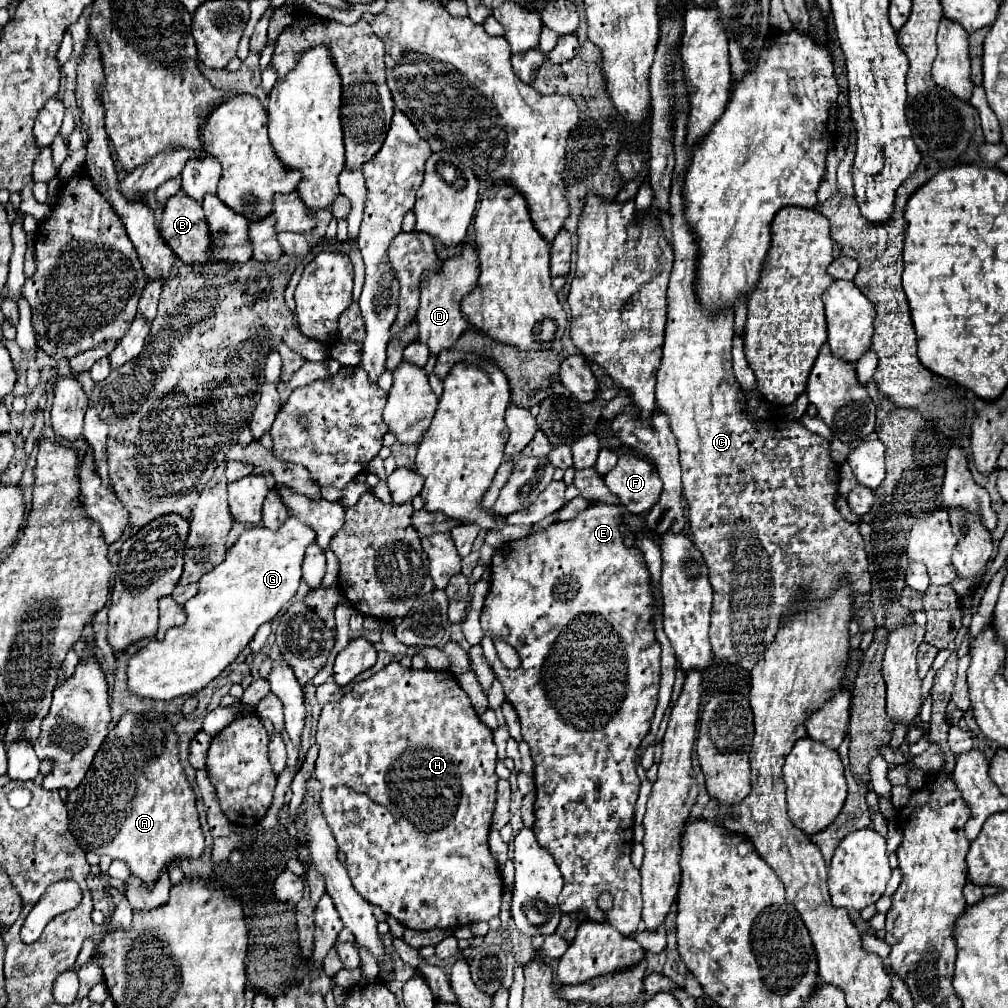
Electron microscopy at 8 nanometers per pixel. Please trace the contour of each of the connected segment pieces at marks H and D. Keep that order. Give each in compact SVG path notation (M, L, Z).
M392 662L372 678L358 682L350 692L346 692L338 702L322 708L318 720L318 760L316 760L316 778L322 782L322 802L328 826L336 838L338 850L346 854L346 868L356 892L366 898L370 904L378 904L386 914L394 916L400 924L412 930L456 930L468 926L472 922L488 922L498 916L504 882L500 876L500 868L494 860L494 854L488 846L488 832L492 824L494 804L496 804L496 744L492 740L492 730L480 722L476 716L470 698L460 688L454 674L448 670L410 670Z
M468 244L464 246L460 256L440 262L438 270L424 272L424 278L420 282L420 306L416 312L416 324L418 324L418 342L426 344L432 356L438 356L446 348L452 348L468 328L468 322L462 318L460 304L464 296L468 296L476 288L476 282L478 282L476 250Z

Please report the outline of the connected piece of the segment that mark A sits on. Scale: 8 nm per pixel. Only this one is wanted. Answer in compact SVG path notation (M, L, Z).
M126 712L122 714L120 722L110 730L110 734L106 736L106 740L102 742L100 750L96 752L94 756L94 762L88 770L88 774L84 776L84 782L72 790L68 794L68 818L70 818L70 824L68 824L68 830L70 834L76 838L76 842L80 842L80 846L90 852L90 848L98 854L98 856L110 856L110 858L118 858L122 862L128 864L130 868L130 874L140 878L144 882L144 886L152 888L158 880L158 874L170 864L170 862L176 862L176 860L194 860L194 858L200 858L202 850L204 850L204 836L202 836L202 830L200 830L200 820L198 820L198 812L196 812L196 796L186 780L186 774L184 774L184 768L180 764L180 758L178 758L178 746L176 746L176 734L172 730L172 724L170 720L164 716L164 714L158 714L158 712L142 712L142 714L132 714L132 712Z

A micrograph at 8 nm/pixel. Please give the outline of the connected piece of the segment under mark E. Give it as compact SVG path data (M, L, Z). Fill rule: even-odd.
M592 502L586 510L582 510L574 520L568 522L554 522L548 528L540 532L532 532L526 538L506 542L502 544L494 558L492 558L492 586L484 602L484 610L480 616L482 624L482 648L484 656L490 662L490 666L496 672L496 678L504 686L504 694L508 702L514 706L518 712L520 724L522 724L522 736L526 744L530 746L532 760L534 760L534 782L536 782L536 802L534 802L534 834L540 846L544 846L556 860L562 876L564 876L564 888L558 896L558 906L564 914L570 912L584 912L586 920L592 922L608 922L616 930L620 930L624 936L632 936L632 932L640 924L640 910L642 910L642 896L640 896L640 872L630 860L630 850L632 850L632 826L634 826L634 804L638 798L638 788L640 788L640 778L636 776L634 770L634 756L636 748L642 742L642 738L650 730L650 720L654 716L656 708L656 698L658 698L658 684L660 684L660 644L656 642L654 634L654 596L652 596L652 584L650 584L650 572L644 562L644 554L638 546L626 546L624 544L624 530L630 532L636 540L636 532L630 528L630 524L624 520L624 512L620 504L606 504L606 502ZM494 638L504 640L510 644L518 656L520 656L520 666L516 670L508 670L494 646ZM602 892L612 894L614 906L610 910L602 910L598 906L598 896Z

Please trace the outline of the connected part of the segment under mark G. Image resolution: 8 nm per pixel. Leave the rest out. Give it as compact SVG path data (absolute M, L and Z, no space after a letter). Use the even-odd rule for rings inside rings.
M288 516L288 520L278 530L270 530L266 526L246 528L236 540L236 544L226 552L224 560L198 580L198 594L184 604L186 624L170 628L162 642L150 640L150 644L140 648L130 658L128 690L138 698L172 700L176 696L194 694L206 688L248 646L258 626L264 622L272 622L278 612L296 596L302 578L302 560L306 548L314 542L314 530L308 524L302 524L296 516Z

